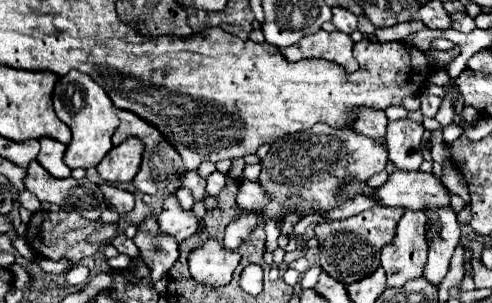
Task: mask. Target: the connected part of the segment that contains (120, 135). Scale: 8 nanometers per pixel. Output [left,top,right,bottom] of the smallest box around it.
[113,110,187,198]

